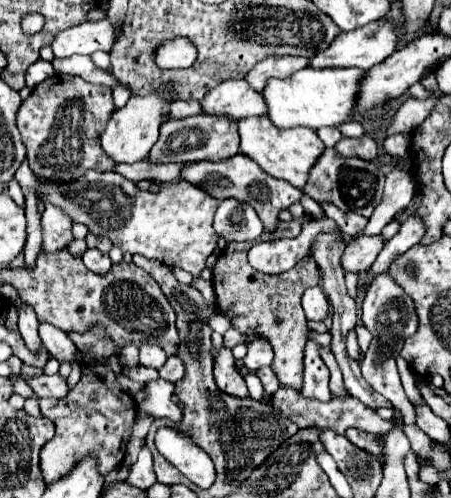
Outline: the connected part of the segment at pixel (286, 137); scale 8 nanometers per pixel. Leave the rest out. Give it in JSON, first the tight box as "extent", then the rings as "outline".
{"extent":[239,117,325,189],"outline":[[[247,117],[239,121],[241,151],[261,165],[263,171],[277,179],[289,181],[293,187],[303,189],[307,185],[309,169],[317,163],[317,157],[325,151],[325,143],[309,127],[277,129],[267,117]]]}

